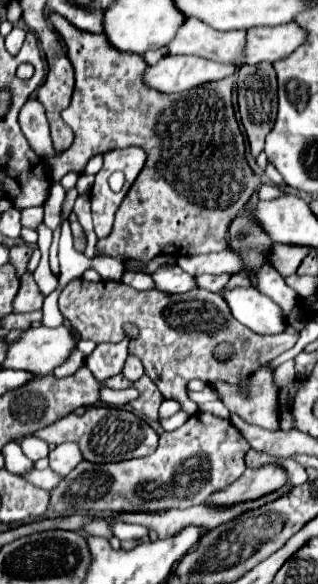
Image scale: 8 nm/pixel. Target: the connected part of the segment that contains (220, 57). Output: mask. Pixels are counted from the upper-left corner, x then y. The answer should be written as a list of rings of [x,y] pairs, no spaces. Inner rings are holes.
[[[187,18],[173,42],[169,44],[171,54],[195,54],[223,64],[243,64],[243,48],[247,44],[245,30],[221,32],[197,18]]]

